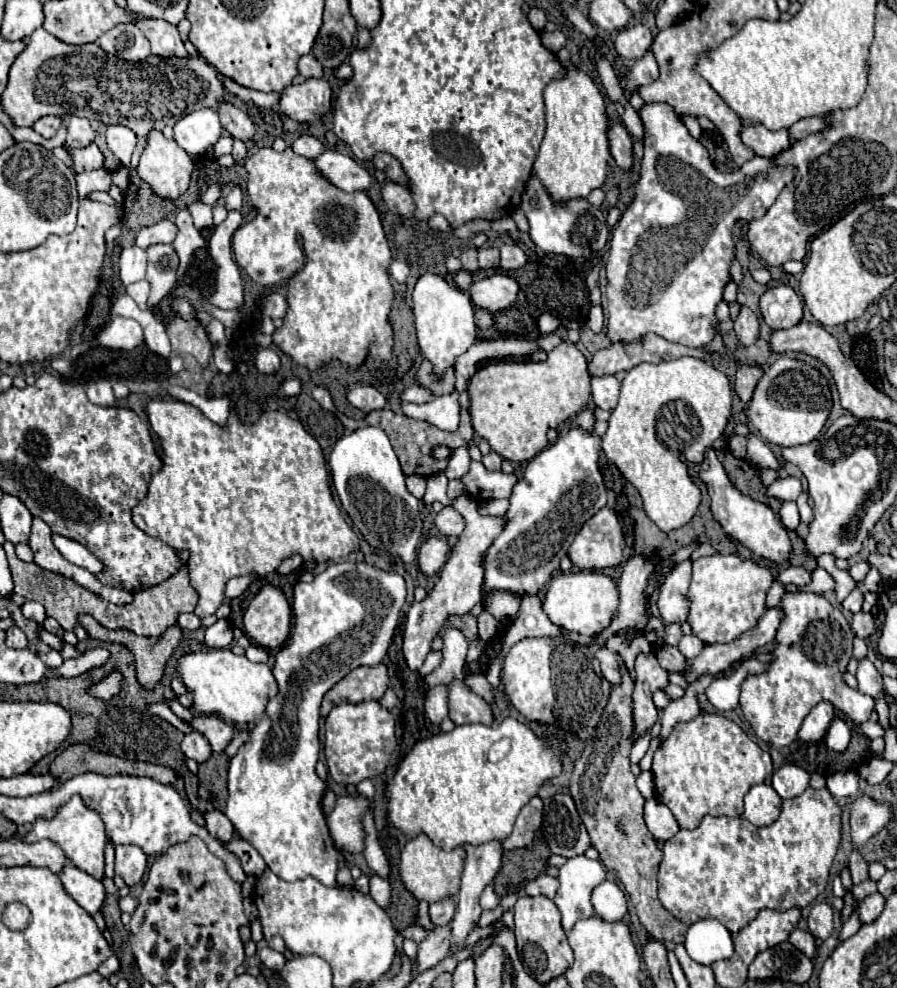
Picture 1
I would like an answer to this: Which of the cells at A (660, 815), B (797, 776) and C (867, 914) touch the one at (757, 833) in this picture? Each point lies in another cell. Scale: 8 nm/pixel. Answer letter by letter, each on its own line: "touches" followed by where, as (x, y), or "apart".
A: touches (672, 836)
B: touches (797, 795)
C: apart

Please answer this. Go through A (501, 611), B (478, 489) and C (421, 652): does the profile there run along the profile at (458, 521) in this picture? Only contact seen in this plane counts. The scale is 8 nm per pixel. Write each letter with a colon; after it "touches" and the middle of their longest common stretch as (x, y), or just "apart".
A: apart
B: apart
C: touches (463, 520)

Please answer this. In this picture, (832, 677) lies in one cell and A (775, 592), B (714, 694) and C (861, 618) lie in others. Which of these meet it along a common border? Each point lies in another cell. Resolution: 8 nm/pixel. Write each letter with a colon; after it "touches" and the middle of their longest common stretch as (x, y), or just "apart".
A: touches (781, 598)
B: touches (745, 678)
C: touches (851, 629)

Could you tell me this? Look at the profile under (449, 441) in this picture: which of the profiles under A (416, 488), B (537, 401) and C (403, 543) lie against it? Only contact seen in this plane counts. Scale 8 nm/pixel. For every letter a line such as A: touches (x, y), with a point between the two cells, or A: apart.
A: touches (416, 474)
B: touches (472, 426)
C: touches (389, 442)

